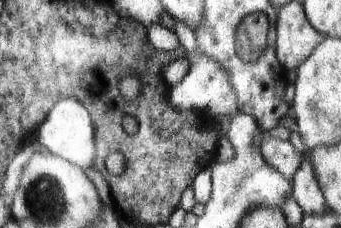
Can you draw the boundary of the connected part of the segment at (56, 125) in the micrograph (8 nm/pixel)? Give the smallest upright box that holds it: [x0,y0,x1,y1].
[37,98,94,157]

